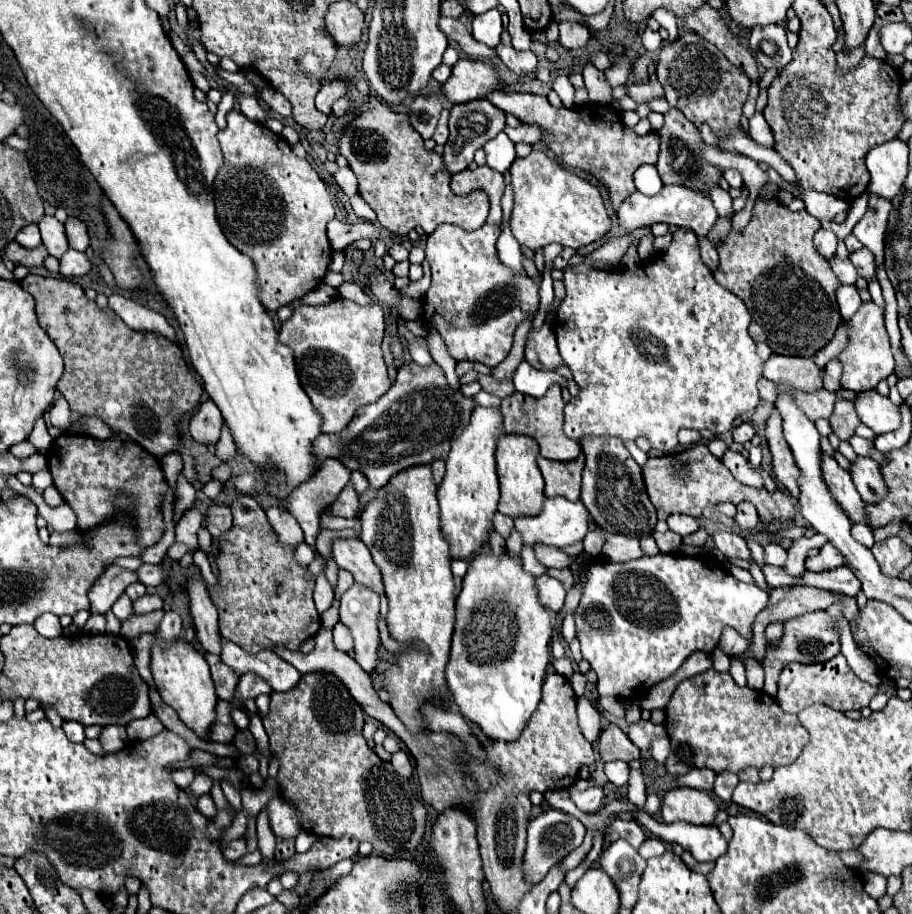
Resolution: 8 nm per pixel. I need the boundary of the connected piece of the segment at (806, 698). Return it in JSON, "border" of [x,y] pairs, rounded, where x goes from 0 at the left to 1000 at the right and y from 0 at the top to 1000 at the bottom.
{"border":[[[919,716],[904,726],[875,726],[875,724],[864,726],[855,737],[851,766],[857,772],[857,777],[864,781],[875,781],[879,775],[888,770],[906,770],[914,777],[928,779],[928,777],[943,777],[952,772],[963,757],[982,757],[982,748],[974,742],[969,742],[961,751],[943,744],[928,726],[928,720]]]}

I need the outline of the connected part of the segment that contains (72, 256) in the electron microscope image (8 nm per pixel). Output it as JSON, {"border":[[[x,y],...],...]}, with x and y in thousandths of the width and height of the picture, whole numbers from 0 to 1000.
{"border":[[[75,274],[68,282],[66,282],[66,300],[70,304],[79,304],[79,302],[90,302],[101,293],[99,284],[94,282],[92,276],[86,274]]]}

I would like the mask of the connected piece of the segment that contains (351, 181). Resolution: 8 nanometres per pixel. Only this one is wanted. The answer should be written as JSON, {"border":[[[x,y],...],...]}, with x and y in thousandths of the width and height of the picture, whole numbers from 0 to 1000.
{"border":[[[373,184],[368,190],[366,190],[366,197],[371,199],[371,204],[384,214],[384,212],[390,212],[393,210],[393,201],[390,201],[390,193],[384,184]]]}

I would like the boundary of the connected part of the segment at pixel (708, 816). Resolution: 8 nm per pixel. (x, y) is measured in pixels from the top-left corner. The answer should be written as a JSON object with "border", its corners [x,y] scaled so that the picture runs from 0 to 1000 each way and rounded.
{"border":[[[741,862],[730,867],[726,875],[724,893],[728,902],[737,899],[754,899],[754,902],[781,902],[787,891],[787,880],[776,867],[757,864],[757,862]]]}

